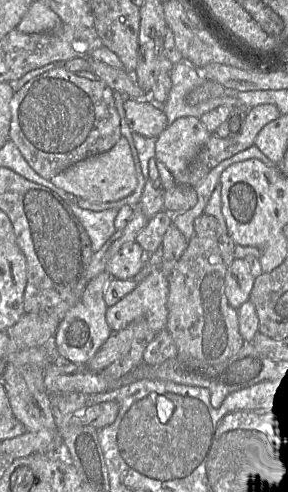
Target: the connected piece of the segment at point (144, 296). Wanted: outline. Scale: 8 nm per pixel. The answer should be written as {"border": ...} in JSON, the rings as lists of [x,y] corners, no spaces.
{"border":[[[161,268],[138,280],[136,288],[106,310],[112,331],[126,328],[136,320],[146,319],[150,328],[161,332],[167,328],[169,282]]]}

